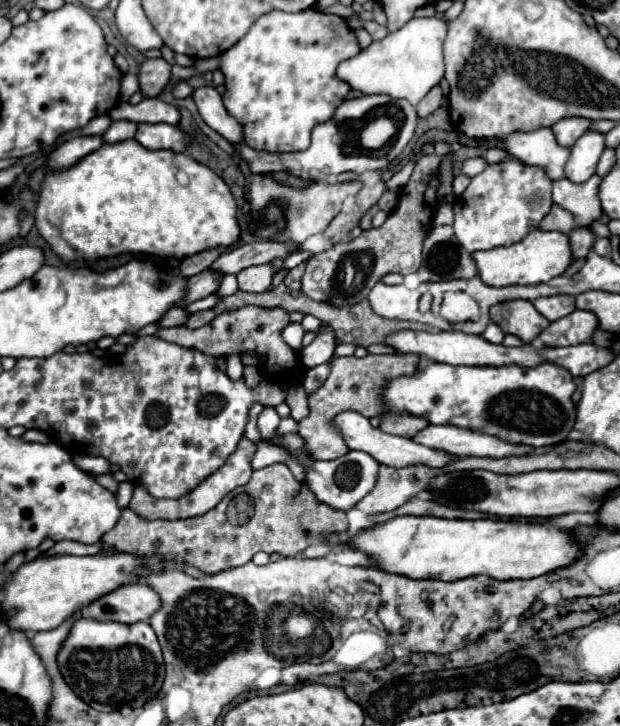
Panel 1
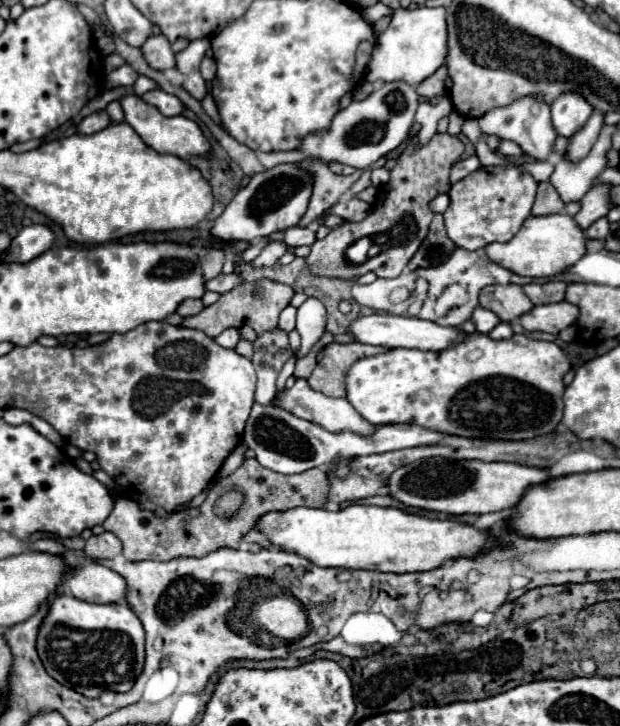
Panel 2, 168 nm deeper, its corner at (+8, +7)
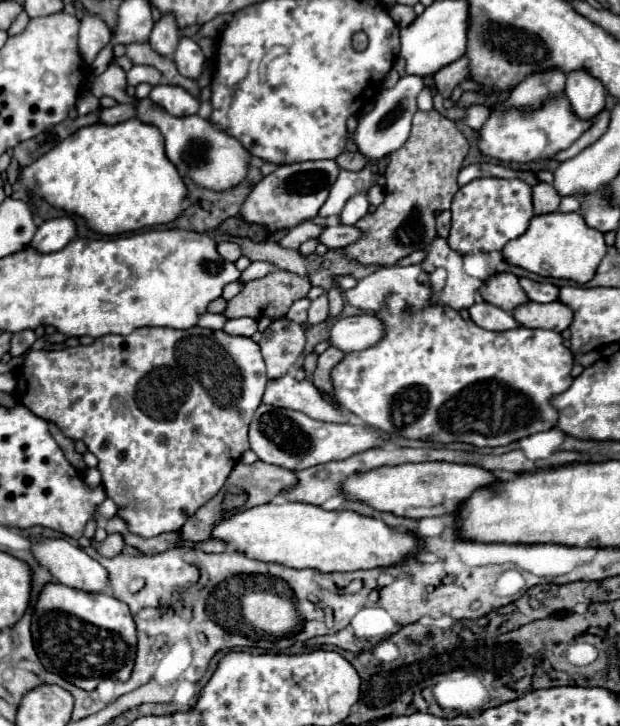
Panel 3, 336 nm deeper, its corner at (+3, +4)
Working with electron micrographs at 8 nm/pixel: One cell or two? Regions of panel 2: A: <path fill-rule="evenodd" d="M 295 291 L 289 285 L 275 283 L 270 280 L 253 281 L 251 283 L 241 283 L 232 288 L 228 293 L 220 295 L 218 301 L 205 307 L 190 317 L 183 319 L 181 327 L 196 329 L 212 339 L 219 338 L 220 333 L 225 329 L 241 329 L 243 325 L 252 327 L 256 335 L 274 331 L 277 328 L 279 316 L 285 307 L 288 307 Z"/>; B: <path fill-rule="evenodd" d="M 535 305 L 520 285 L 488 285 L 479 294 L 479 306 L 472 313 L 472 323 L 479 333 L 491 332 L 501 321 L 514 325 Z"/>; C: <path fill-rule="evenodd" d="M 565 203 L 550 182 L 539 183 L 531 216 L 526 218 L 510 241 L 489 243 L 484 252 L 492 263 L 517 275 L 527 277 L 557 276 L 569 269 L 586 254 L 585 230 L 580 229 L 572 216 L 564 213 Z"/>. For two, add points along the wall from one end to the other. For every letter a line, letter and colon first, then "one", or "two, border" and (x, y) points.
A: one
B: two, border (479, 306), (491, 310), (500, 321)
C: two, border (563, 213), (547, 214), (531, 216)

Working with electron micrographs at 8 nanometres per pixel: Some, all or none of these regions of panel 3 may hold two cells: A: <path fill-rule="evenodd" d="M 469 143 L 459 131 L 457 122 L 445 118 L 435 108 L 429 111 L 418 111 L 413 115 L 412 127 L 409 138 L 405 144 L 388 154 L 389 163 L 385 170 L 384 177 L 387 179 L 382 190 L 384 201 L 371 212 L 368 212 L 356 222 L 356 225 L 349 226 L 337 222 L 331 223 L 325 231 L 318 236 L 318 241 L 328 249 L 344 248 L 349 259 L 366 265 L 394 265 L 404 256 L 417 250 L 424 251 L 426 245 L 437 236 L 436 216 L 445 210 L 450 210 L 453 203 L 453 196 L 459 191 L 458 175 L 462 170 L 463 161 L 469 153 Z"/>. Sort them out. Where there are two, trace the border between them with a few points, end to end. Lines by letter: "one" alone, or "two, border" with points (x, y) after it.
A: two, border (356, 224), (363, 234), (344, 249)

